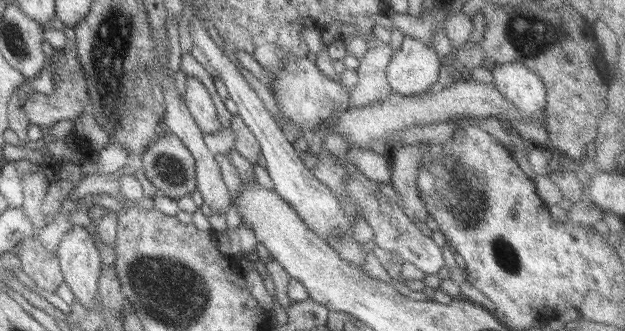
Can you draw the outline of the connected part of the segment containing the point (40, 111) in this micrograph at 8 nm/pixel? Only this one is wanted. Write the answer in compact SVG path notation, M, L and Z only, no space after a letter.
M68 43L60 53L52 50L50 60L49 68L52 74L53 90L48 95L29 93L22 107L22 112L29 124L35 124L41 129L50 127L62 118L76 122L76 118L85 113L84 107L88 104L86 78L77 60L74 46Z

